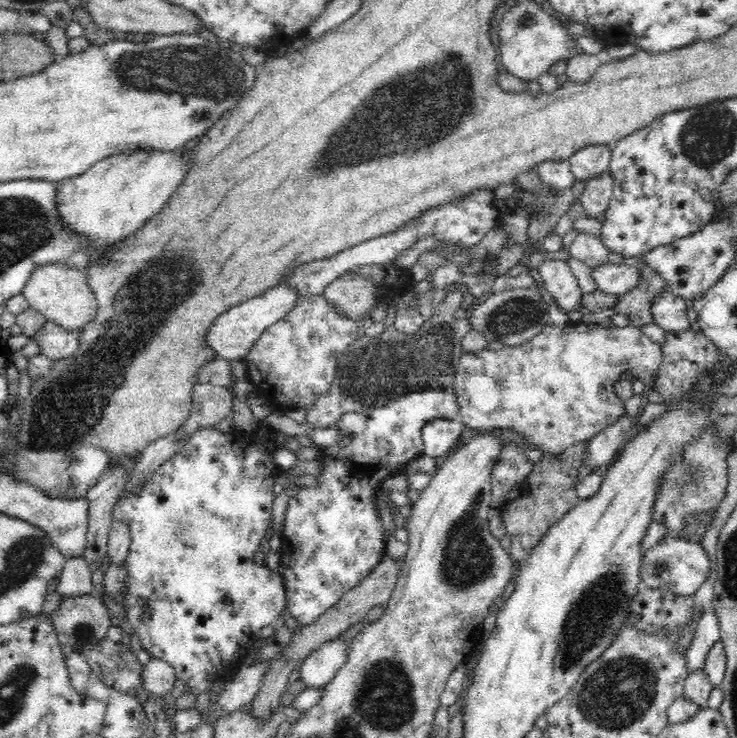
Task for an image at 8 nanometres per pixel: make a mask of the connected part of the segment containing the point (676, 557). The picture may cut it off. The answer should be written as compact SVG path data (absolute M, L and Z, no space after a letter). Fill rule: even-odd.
M666 536L643 554L641 582L648 589L668 589L674 591L676 595L694 595L712 572L710 558L704 546L682 537Z

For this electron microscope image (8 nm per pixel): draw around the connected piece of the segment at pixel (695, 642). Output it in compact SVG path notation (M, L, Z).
M706 607L698 620L697 628L687 651L685 652L686 666L689 674L703 670L706 656L712 646L720 640L720 625L717 614L711 607Z

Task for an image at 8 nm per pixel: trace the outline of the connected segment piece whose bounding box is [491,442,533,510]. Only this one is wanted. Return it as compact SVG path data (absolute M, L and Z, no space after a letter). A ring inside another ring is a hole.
M506 443L491 472L492 508L500 509L507 501L506 494L526 482L533 465L526 459L524 448L516 443Z

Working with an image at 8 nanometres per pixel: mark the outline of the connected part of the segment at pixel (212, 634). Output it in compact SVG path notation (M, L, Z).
M262 421L259 422L258 430L253 430L251 432L222 432L215 428L204 428L198 429L194 432L194 436L191 436L190 440L184 444L184 446L174 455L168 462L164 462L158 470L154 470L154 474L152 474L152 478L148 478L146 482L144 482L144 486L140 486L134 494L120 494L118 498L116 498L116 504L114 504L114 508L112 508L112 520L124 520L124 522L128 523L128 527L130 527L130 535L132 535L132 542L130 542L130 550L128 554L128 560L126 560L126 573L128 573L128 578L126 578L126 590L124 590L124 600L122 600L121 607L121 618L118 620L118 623L121 624L124 628L131 628L134 630L135 634L140 637L142 643L142 649L146 649L150 655L154 658L160 658L164 660L164 662L168 662L168 664L172 665L174 669L176 669L176 677L178 679L184 681L186 683L186 691L192 691L194 695L198 696L202 694L206 690L209 690L212 687L212 683L218 679L225 679L226 677L230 677L234 674L238 667L242 664L246 657L249 656L249 653L253 651L253 646L255 641L259 640L261 636L260 630L264 628L264 626L272 625L272 623L281 616L282 612L287 608L287 596L285 591L285 584L280 572L272 572L266 564L258 565L254 564L254 556L260 550L260 542L262 542L262 538L268 537L268 526L271 525L272 520L272 504L274 504L274 499L277 497L274 495L272 489L274 488L274 478L278 477L280 474L280 468L278 465L273 462L273 452L276 447L279 446L278 439L274 435L274 433L266 427L266 425L262 424Z

